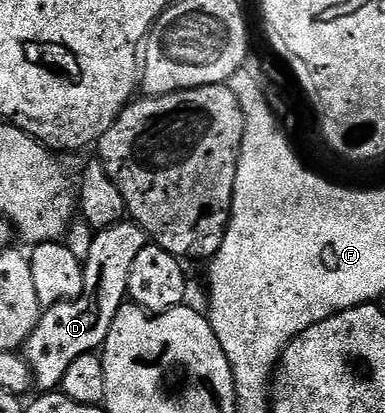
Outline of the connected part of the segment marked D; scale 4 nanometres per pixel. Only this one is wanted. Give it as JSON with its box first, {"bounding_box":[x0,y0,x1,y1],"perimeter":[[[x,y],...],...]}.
{"bounding_box":[25,223,149,393],"perimeter":[[[114,223],[103,231],[94,232],[87,255],[83,259],[83,294],[68,303],[58,303],[40,314],[39,323],[25,344],[25,358],[31,366],[33,383],[43,393],[51,393],[62,384],[69,365],[77,357],[98,352],[109,337],[109,325],[127,299],[129,269],[137,253],[149,246],[147,234],[137,224]]]}

